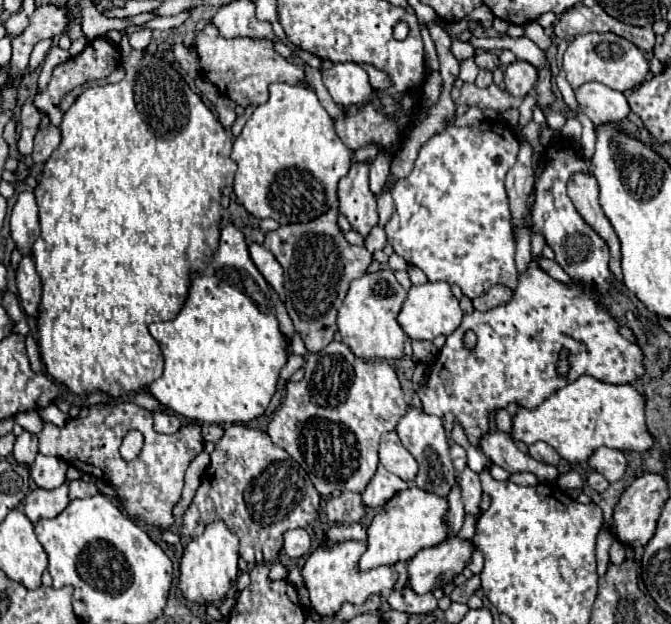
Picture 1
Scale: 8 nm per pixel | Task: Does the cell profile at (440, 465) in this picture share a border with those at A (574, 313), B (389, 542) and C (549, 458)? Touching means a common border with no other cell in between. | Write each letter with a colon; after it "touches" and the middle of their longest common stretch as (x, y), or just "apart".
A: touches (436, 416)
B: touches (429, 490)
C: apart

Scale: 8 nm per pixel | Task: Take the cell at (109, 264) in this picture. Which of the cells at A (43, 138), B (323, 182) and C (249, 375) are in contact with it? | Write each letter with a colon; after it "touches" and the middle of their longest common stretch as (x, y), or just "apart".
A: touches (57, 145)
B: touches (234, 162)
C: touches (178, 312)

